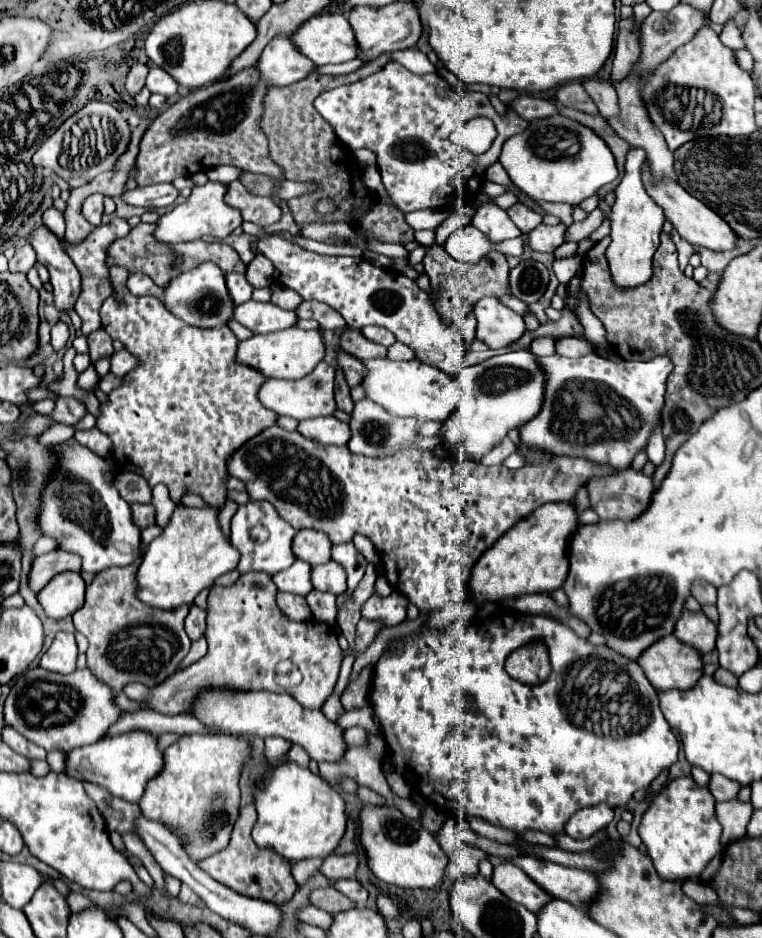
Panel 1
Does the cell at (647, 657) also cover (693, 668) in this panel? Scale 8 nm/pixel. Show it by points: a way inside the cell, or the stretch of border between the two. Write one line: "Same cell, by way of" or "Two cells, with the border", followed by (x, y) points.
Same cell, by way of (661, 648)

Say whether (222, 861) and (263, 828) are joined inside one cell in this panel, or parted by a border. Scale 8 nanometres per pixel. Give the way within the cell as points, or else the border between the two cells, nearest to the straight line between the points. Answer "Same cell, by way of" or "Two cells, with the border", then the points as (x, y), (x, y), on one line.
Two cells, with the border (252, 803), (256, 810), (256, 820), (251, 830), (252, 841), (260, 849), (268, 849), (269, 852), (278, 854), (281, 858), (289, 861)

